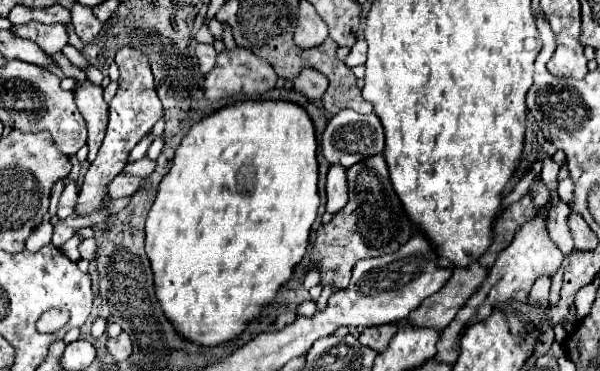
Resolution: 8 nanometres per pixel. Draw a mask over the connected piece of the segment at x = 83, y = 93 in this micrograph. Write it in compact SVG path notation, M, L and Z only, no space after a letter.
M78 81L74 91L76 91L76 105L82 117L86 119L86 127L88 127L88 149L90 149L88 159L94 161L108 123L108 103L102 97L102 87L92 85L90 81L86 83Z

